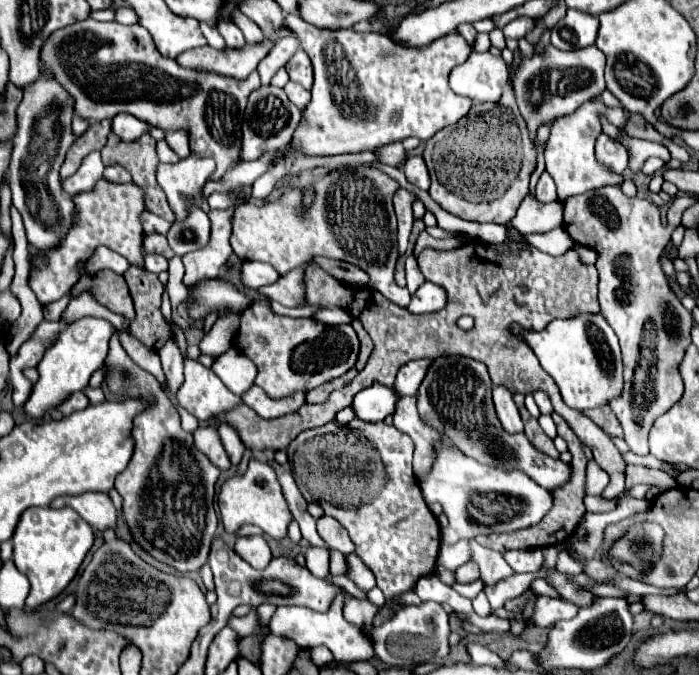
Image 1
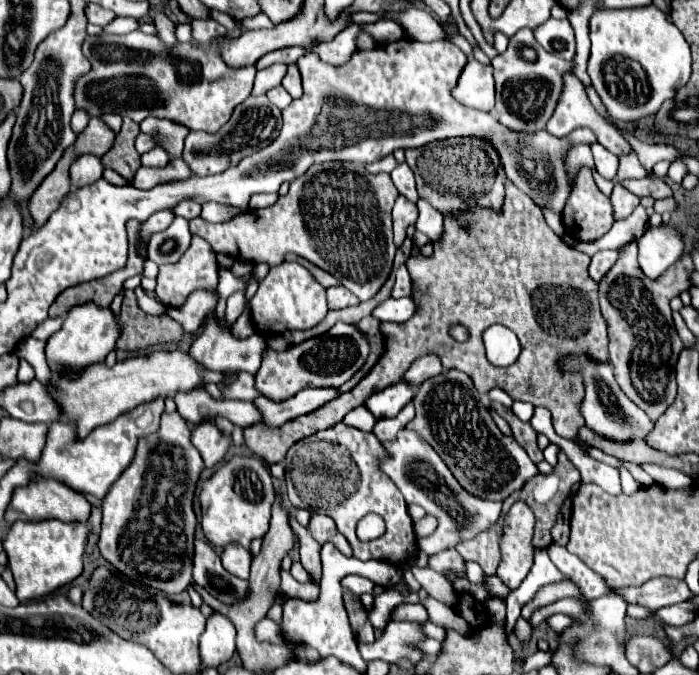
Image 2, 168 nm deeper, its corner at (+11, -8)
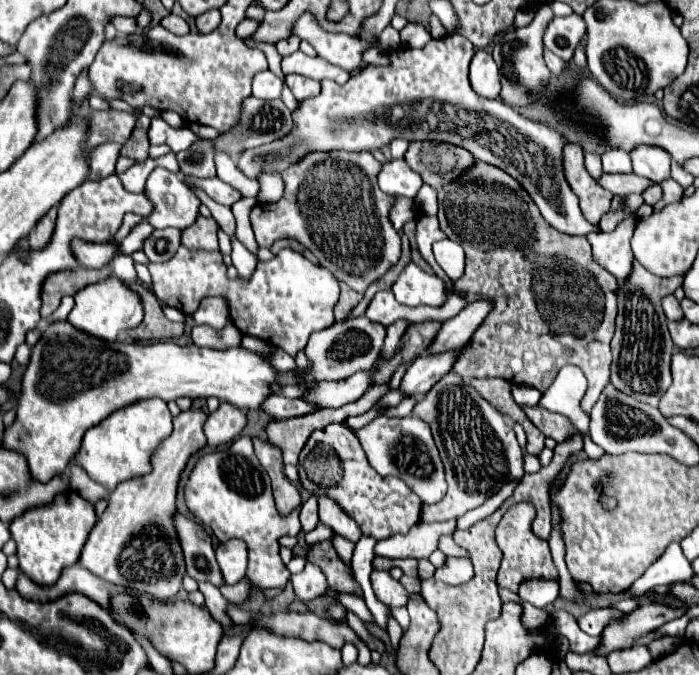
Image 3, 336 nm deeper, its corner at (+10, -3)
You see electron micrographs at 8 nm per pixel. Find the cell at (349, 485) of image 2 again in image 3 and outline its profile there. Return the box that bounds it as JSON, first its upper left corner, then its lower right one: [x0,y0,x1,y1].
[298,423,421,539]

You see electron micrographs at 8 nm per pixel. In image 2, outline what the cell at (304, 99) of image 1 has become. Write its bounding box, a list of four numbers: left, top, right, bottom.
[266,86,292,110]

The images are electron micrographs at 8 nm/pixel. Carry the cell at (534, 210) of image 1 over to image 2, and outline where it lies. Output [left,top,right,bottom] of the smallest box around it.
[492,28,572,132]

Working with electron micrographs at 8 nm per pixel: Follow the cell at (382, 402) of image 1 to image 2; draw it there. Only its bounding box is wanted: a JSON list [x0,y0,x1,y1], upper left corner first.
[366,382,414,418]

